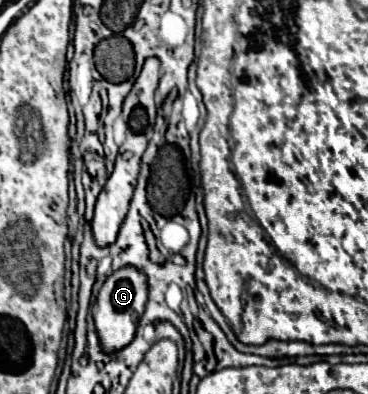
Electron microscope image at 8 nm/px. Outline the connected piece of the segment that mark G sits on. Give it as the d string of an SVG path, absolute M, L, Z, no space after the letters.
M127 266L113 272L105 280L105 284L97 294L97 314L93 316L99 344L105 354L115 354L123 350L127 344L131 344L131 340L135 338L139 318L145 310L145 302L147 302L147 282L139 270Z

